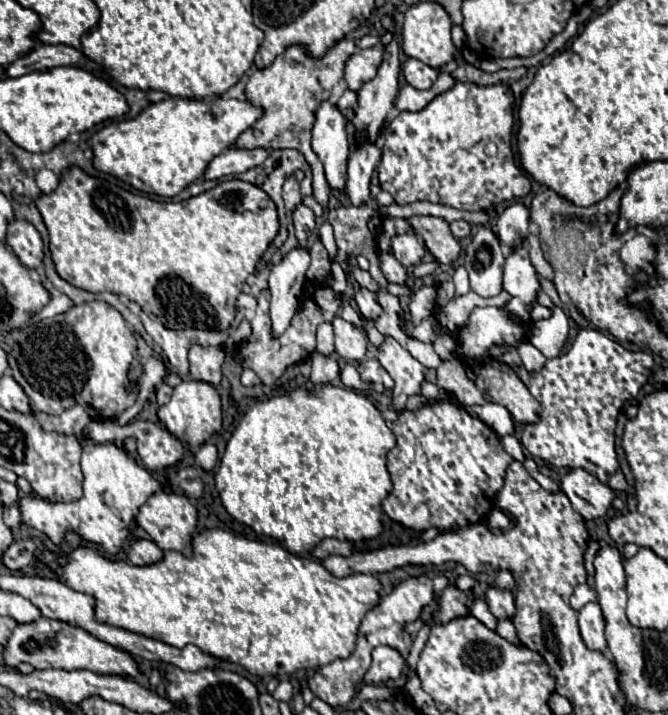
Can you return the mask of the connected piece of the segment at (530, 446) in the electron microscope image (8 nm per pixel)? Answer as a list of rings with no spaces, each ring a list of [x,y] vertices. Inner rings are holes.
[[[580,330],[562,356],[546,360],[540,370],[530,372],[528,390],[540,402],[542,412],[536,424],[526,424],[520,442],[532,456],[556,468],[582,468],[606,484],[618,470],[614,452],[616,418],[626,398],[638,394],[652,366],[650,354],[630,352],[598,330]]]

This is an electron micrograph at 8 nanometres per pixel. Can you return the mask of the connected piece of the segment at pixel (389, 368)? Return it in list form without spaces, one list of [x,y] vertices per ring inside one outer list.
[[[384,336],[384,342],[380,344],[376,358],[394,380],[392,400],[396,410],[402,412],[408,396],[420,394],[420,386],[426,378],[426,368],[390,336]]]

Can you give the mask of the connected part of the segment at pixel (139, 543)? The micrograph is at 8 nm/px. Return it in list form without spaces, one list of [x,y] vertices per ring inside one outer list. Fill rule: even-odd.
[[[134,540],[134,542],[128,546],[126,554],[128,554],[128,560],[130,560],[132,564],[144,566],[144,564],[154,564],[154,562],[158,562],[164,552],[162,552],[162,550],[158,548],[158,544],[152,542],[152,540]]]

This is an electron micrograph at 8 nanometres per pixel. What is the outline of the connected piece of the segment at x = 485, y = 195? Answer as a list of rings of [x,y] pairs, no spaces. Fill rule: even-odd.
[[[458,82],[448,92],[436,96],[424,110],[400,112],[392,124],[386,126],[386,144],[378,166],[380,188],[390,192],[400,206],[426,200],[458,210],[486,210],[500,202],[522,198],[530,192],[530,180],[514,162],[510,148],[512,126],[514,96],[506,84],[478,86],[472,82]],[[490,144],[496,146],[494,152],[488,150]]]

